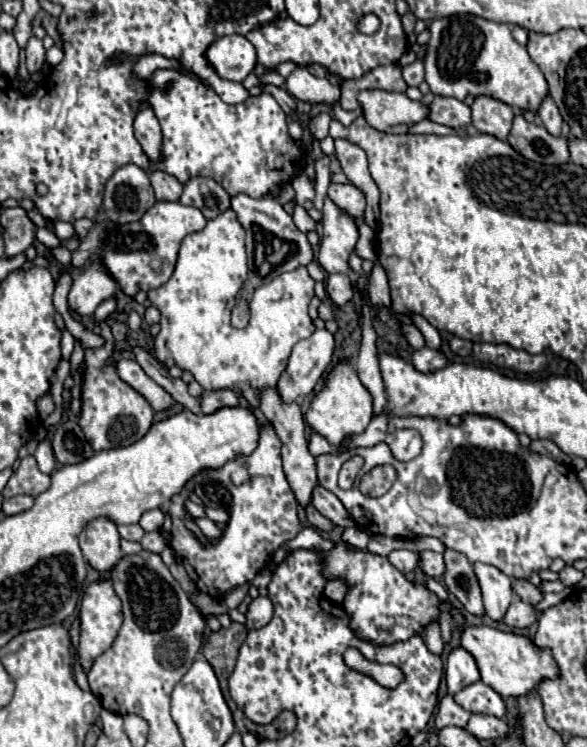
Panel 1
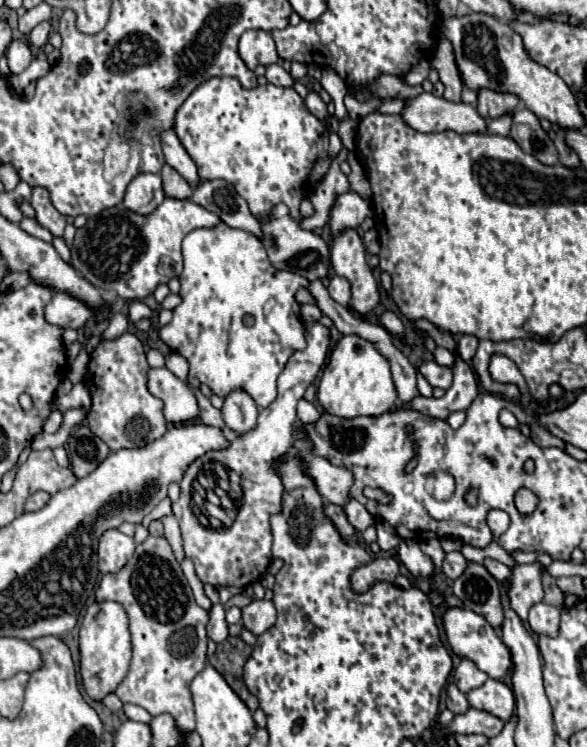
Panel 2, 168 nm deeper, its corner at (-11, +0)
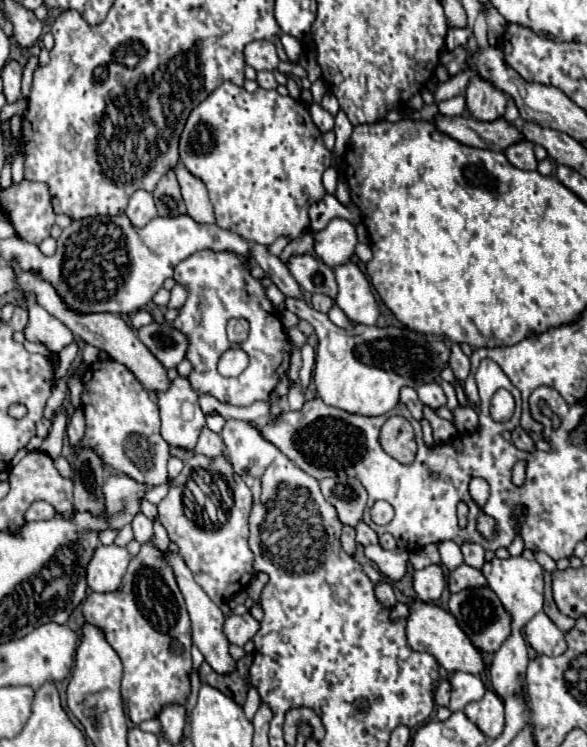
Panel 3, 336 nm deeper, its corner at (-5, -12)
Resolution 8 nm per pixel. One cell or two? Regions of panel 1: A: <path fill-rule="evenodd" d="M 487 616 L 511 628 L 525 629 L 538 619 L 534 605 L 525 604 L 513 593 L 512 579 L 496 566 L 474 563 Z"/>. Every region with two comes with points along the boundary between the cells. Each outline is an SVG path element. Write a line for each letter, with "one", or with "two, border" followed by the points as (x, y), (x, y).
A: two, border (515, 596), (510, 601), (500, 621)

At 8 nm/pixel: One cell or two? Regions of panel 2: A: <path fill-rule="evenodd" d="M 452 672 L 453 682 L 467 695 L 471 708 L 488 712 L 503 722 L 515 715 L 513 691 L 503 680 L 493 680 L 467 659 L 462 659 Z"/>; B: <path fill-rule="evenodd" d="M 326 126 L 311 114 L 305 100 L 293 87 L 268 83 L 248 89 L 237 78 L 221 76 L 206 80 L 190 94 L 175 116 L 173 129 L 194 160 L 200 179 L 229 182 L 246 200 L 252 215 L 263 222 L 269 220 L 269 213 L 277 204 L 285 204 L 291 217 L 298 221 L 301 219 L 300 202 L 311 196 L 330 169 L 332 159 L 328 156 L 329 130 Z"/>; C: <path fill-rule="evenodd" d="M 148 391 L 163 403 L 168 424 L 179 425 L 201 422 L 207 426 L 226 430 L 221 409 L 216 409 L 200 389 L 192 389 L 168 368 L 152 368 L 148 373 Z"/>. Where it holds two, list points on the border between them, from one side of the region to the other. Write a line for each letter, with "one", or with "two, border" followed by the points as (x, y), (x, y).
A: two, border (489, 677), (482, 685), (475, 687), (467, 695)
B: one
C: two, border (194, 390), (199, 407), (198, 420)

